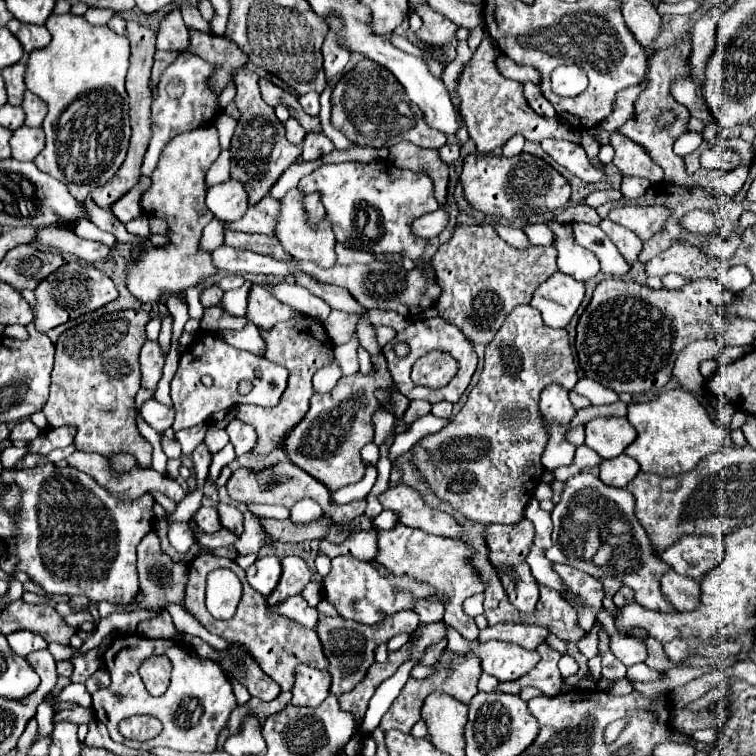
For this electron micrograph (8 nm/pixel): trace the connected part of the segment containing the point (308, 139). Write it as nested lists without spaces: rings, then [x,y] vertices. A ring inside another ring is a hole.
[[[315,131],[307,133],[301,145],[303,145],[303,161],[313,161],[333,151],[333,143],[323,133],[315,133]]]

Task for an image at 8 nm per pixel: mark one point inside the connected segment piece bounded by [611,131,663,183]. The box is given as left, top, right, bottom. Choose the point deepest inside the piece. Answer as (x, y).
(630, 158)

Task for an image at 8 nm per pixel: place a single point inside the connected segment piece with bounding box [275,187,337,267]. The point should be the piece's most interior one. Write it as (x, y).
(299, 240)

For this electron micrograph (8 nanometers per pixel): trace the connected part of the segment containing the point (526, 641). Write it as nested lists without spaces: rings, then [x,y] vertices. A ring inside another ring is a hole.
[[[499,623],[493,627],[487,627],[479,633],[479,641],[511,641],[515,645],[523,645],[523,649],[537,649],[547,639],[547,629],[539,625],[523,625],[523,623]]]

